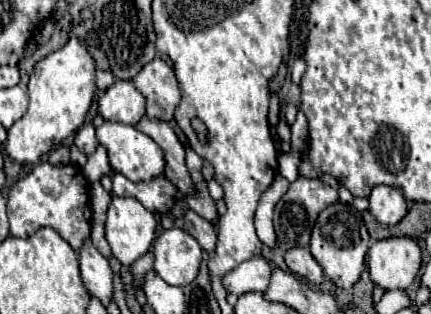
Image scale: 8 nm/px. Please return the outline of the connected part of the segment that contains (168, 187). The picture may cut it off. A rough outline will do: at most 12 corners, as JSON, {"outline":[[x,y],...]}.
{"outline":[[114,172],[112,192],[150,212],[168,212],[176,186],[166,176],[132,182]]}

